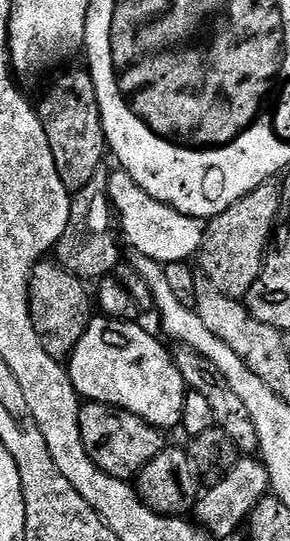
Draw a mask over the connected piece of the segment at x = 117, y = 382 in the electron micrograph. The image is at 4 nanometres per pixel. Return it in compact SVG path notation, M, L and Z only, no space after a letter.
M93 318L86 333L82 333L82 341L78 341L78 345L67 360L68 376L81 400L120 407L161 429L179 428L186 390L184 378L182 373L178 373L173 352L167 351L150 332L143 331L140 325L136 321L124 323L121 319Z

